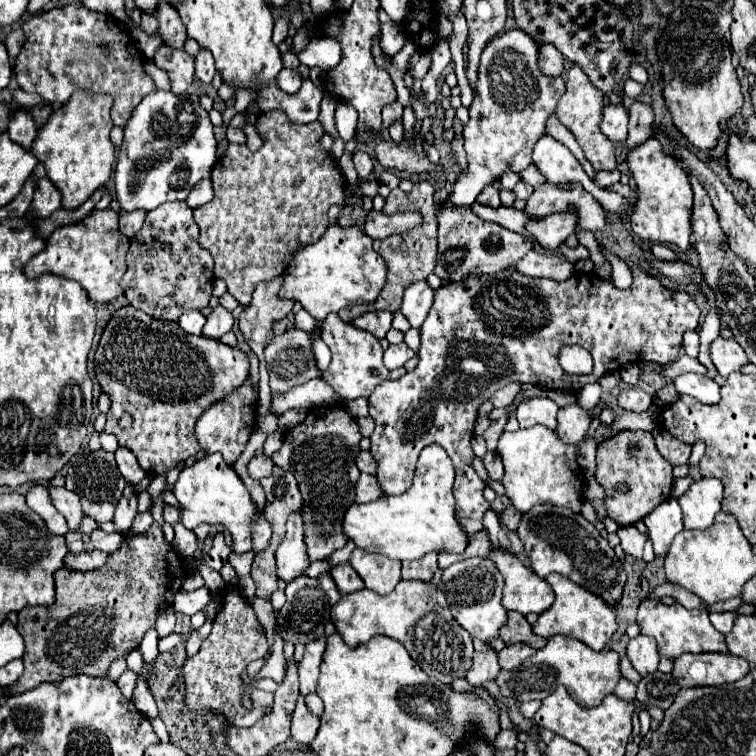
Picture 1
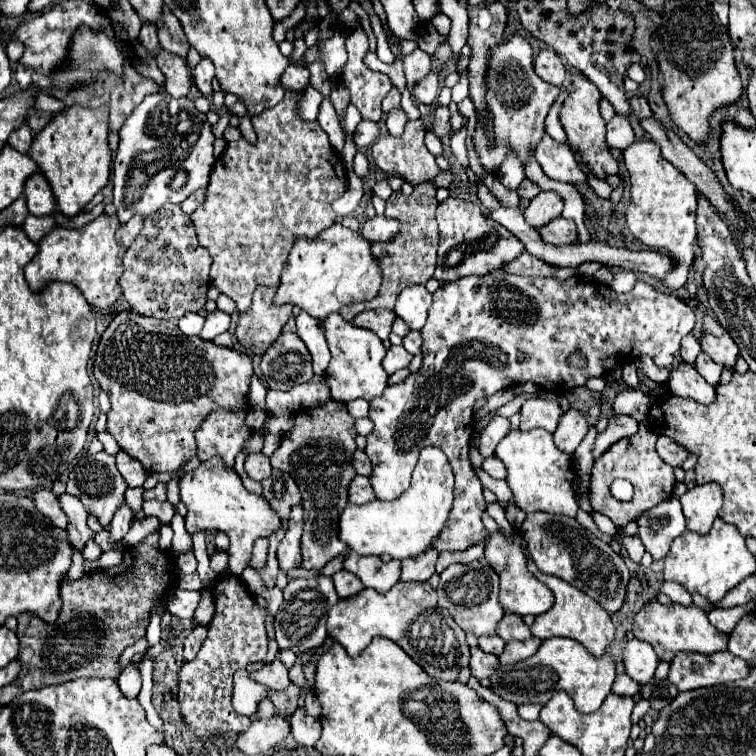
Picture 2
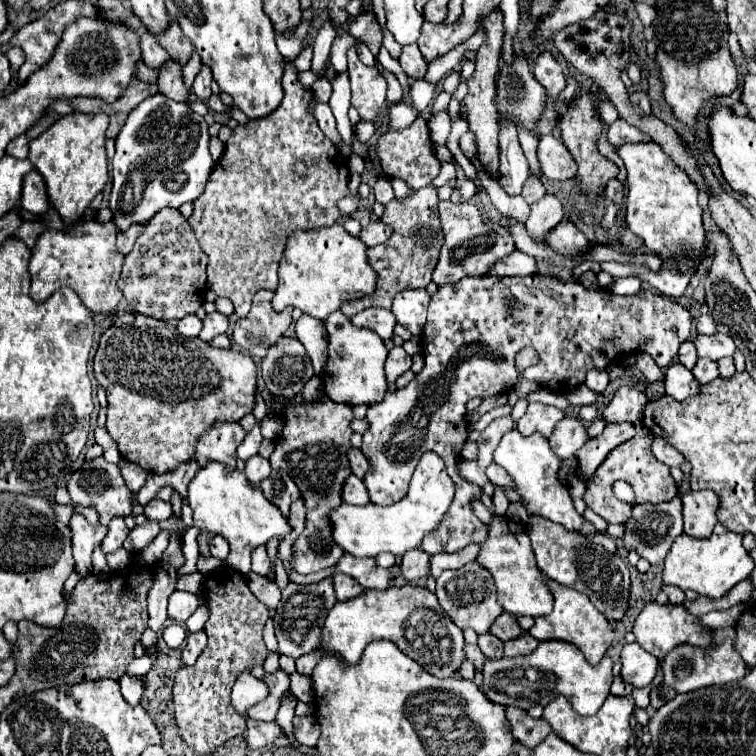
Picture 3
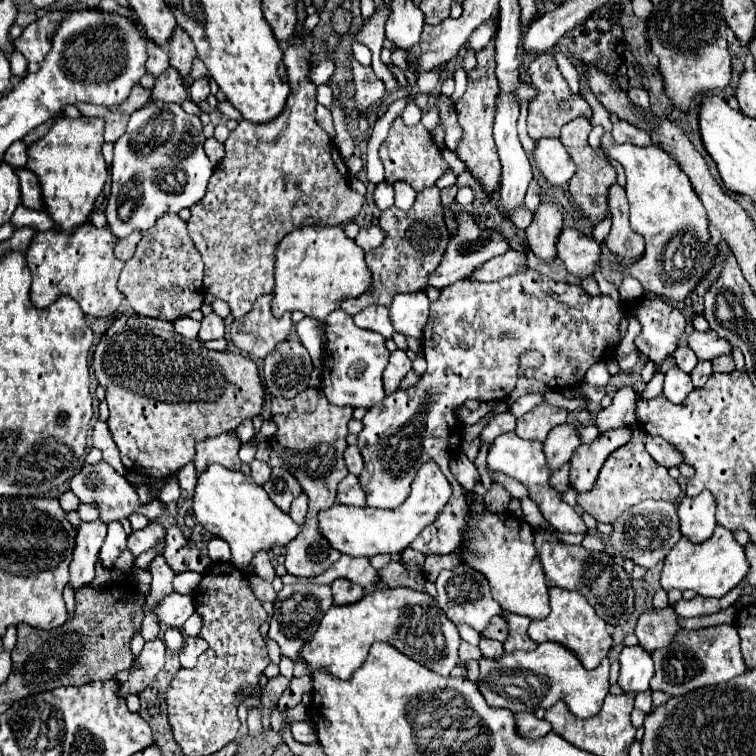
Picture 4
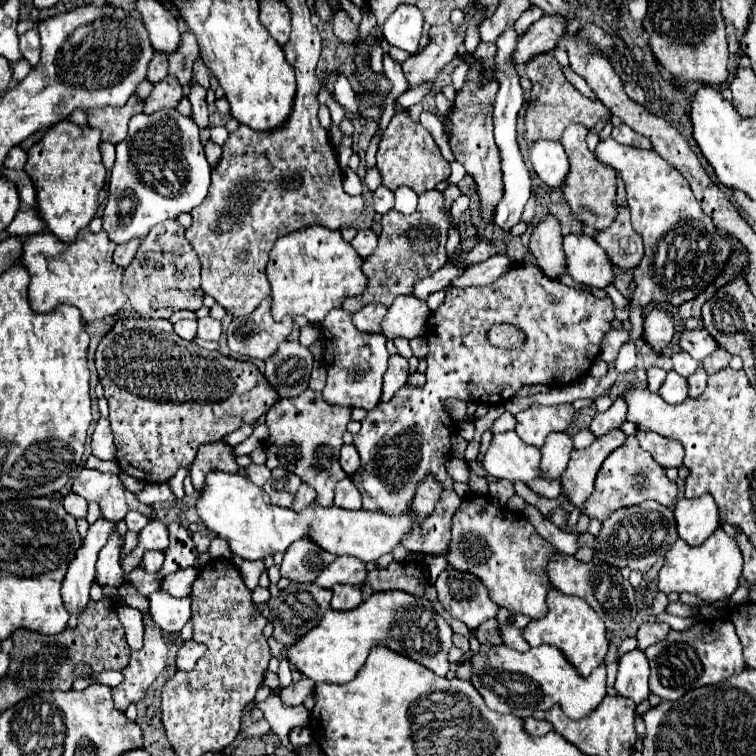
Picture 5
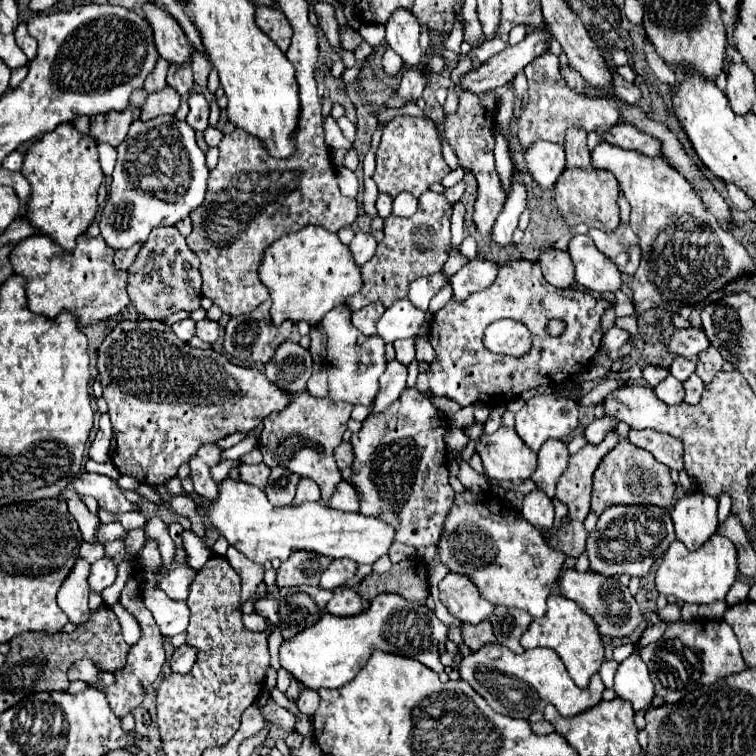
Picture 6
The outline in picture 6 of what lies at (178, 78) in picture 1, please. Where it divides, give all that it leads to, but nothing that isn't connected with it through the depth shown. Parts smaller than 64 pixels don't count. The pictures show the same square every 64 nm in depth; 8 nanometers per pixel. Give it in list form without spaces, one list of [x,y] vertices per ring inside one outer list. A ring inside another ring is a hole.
[[[166,86],[164,90],[148,96],[146,104],[142,106],[140,118],[150,120],[150,118],[160,116],[160,114],[176,114],[178,106],[180,106],[180,94],[172,86]]]

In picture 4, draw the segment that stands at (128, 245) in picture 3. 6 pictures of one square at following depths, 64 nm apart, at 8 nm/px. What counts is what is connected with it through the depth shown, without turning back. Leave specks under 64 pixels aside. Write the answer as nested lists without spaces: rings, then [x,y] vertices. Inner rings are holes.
[[[132,232],[130,236],[126,236],[126,238],[120,238],[118,240],[118,244],[116,244],[116,250],[114,250],[114,254],[120,258],[120,260],[128,260],[132,254],[134,254],[134,248],[136,248],[136,244],[140,242],[140,236],[142,236],[142,232]]]

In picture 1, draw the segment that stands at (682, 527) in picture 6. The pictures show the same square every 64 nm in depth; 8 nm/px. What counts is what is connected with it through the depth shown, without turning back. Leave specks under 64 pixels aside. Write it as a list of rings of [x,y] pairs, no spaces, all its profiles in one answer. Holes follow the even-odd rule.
[[[700,478],[680,498],[684,528],[708,528],[720,512],[722,482],[718,478]]]

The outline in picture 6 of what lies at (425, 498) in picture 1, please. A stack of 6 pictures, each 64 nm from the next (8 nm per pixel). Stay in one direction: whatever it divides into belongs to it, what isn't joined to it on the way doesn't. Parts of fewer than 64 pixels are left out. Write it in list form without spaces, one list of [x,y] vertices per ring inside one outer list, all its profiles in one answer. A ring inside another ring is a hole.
[[[232,478],[218,482],[218,498],[210,502],[206,516],[210,526],[216,528],[230,546],[242,552],[248,560],[260,564],[274,558],[286,560],[294,548],[332,558],[352,558],[358,564],[374,564],[380,556],[388,554],[388,548],[394,542],[394,528],[376,516],[334,510],[322,502],[276,508],[270,506],[264,490]]]

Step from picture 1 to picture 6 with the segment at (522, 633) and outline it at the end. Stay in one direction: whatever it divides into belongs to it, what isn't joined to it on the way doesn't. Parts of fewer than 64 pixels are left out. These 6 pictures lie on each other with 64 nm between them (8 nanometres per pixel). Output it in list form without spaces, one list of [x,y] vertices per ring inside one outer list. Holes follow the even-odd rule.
[[[484,620],[484,622],[476,624],[476,626],[464,624],[462,636],[464,636],[466,646],[470,646],[472,650],[480,650],[484,644],[496,644],[496,636],[494,636],[490,620]]]

